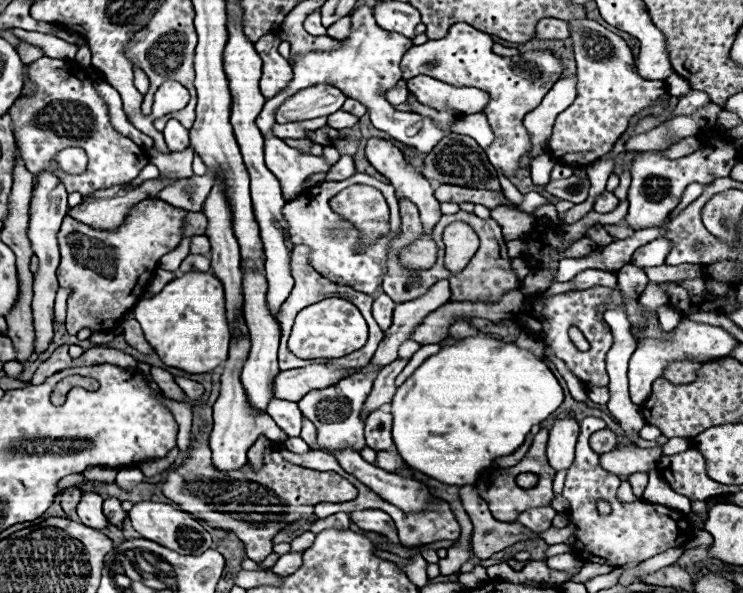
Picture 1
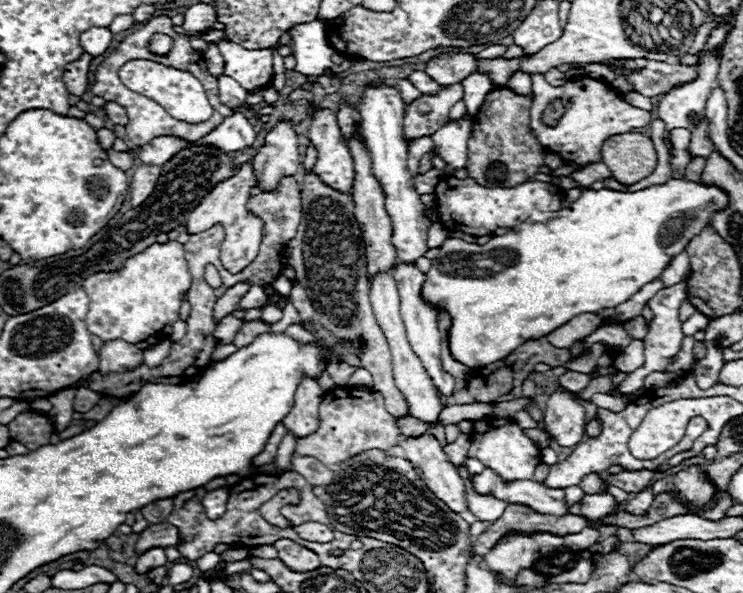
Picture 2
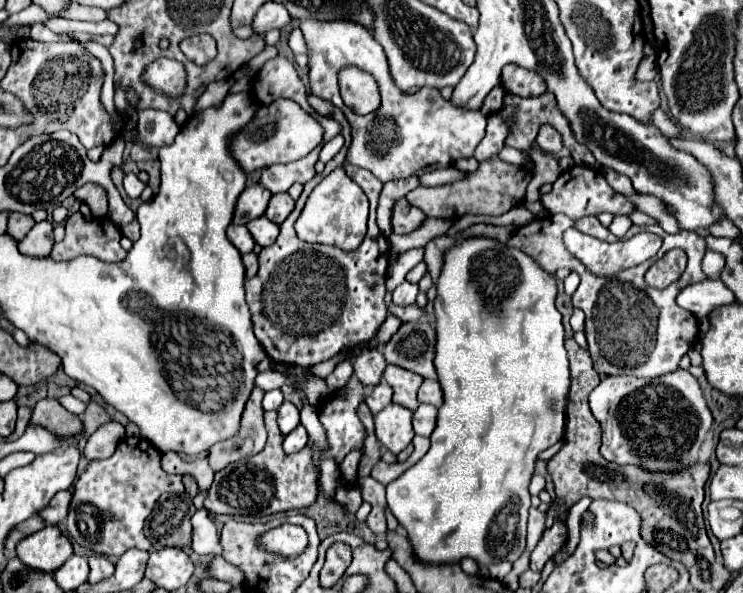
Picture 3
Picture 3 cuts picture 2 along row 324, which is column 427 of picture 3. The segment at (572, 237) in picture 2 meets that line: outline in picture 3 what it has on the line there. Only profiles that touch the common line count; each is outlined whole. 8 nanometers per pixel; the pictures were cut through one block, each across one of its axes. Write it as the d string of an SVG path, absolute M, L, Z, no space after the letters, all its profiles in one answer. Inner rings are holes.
M474 236L474 238L460 238L452 248L448 248L442 256L442 270L436 280L436 300L434 300L434 314L436 314L436 374L438 382L444 392L444 404L438 410L438 424L430 436L430 450L424 454L422 460L418 460L412 468L408 468L402 476L398 476L394 482L386 486L386 500L388 508L408 530L408 536L412 540L412 546L416 548L416 556L424 562L458 562L464 556L474 558L480 566L494 564L494 562L516 562L522 552L526 550L526 520L528 520L528 508L530 508L530 494L528 484L534 472L536 456L546 450L548 446L556 444L562 438L562 422L564 422L564 404L570 390L570 366L568 356L564 350L564 326L562 316L556 310L556 286L554 276L544 272L540 264L530 258L528 254L502 244L494 238ZM548 400L558 400L558 404L550 406ZM562 408L562 410L560 410Z

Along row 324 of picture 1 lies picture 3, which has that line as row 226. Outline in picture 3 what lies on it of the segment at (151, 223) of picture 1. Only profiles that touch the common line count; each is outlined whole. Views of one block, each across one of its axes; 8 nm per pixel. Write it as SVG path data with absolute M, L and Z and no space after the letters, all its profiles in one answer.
M80 212L68 216L66 236L52 248L50 258L68 262L78 256L94 256L102 262L120 262L126 250L120 246L120 230L112 222L86 222Z

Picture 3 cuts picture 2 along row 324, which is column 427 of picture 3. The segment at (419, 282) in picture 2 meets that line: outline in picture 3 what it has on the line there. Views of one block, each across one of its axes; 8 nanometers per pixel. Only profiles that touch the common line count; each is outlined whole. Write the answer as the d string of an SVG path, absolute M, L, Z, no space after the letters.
M420 404L412 418L414 432L420 436L430 436L436 426L436 414L438 414L438 408L432 408L430 404Z

